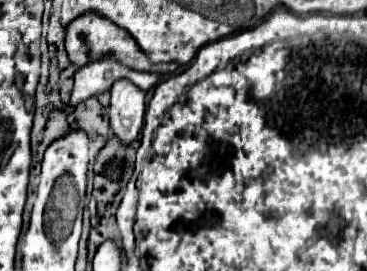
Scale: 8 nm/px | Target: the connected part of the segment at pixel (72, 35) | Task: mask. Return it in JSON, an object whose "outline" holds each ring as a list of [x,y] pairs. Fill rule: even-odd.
{"outline":[[[79,16],[77,20],[73,20],[67,32],[67,38],[65,38],[65,48],[67,48],[69,60],[75,66],[75,70],[83,68],[89,60],[97,60],[101,56],[113,56],[117,62],[121,62],[123,66],[131,70],[155,72],[155,74],[165,74],[165,76],[177,70],[177,64],[165,64],[165,70],[159,70],[163,64],[149,64],[149,58],[145,58],[145,54],[137,48],[137,42],[131,36],[127,36],[123,28],[117,28],[115,24],[101,20],[101,16]]]}

